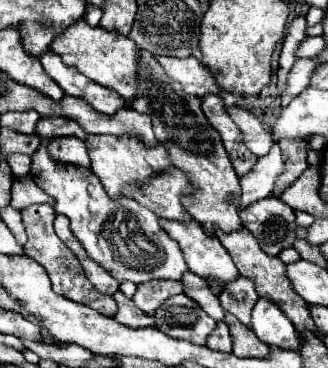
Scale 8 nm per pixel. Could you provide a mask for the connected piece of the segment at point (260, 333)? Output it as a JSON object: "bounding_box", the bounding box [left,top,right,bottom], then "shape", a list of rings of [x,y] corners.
{"bounding_box":[252,298,300,348],"shape":[[[260,298],[252,310],[252,330],[254,334],[278,348],[300,348],[300,334],[286,314],[268,298]]]}

